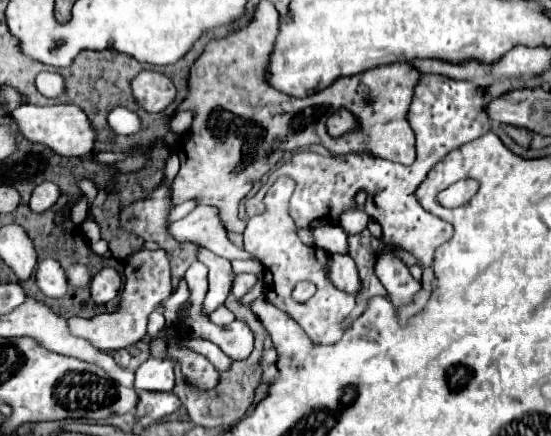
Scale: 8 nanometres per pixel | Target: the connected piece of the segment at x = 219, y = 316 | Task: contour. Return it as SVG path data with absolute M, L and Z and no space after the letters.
M219 306L215 312L209 314L209 318L211 318L213 324L217 324L217 326L225 326L225 324L229 324L229 322L235 320L235 314L233 314L231 310L227 310L225 306Z

